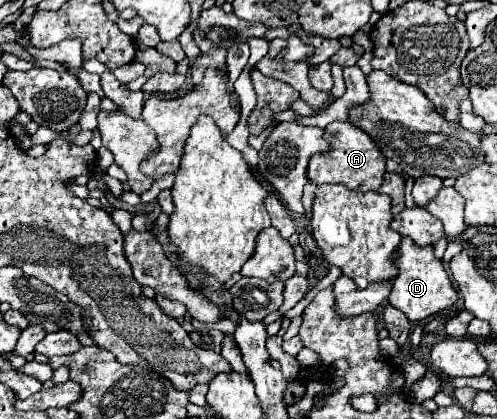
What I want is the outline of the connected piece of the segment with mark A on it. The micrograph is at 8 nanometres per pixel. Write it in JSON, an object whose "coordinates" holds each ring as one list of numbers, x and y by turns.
{"coordinates":[[335,121,335,123,327,125,325,139,331,141,331,151,325,155,315,155,311,159,311,163,309,163,309,181,311,183,315,183,315,185,341,183,341,185,347,185,353,189,363,189,363,191,381,187,383,175,385,175,385,155,377,149,373,139,369,139,369,135,365,135,365,131,361,131,359,127,355,127,349,121,345,121,345,123]]}

